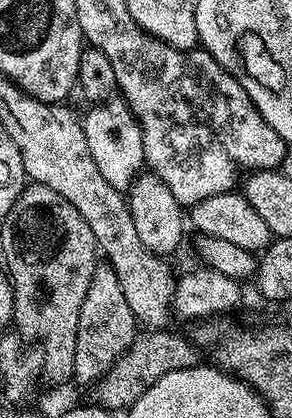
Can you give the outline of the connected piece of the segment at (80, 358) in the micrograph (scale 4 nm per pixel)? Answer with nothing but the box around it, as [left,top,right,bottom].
[73,263,138,387]

